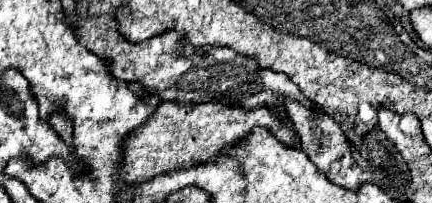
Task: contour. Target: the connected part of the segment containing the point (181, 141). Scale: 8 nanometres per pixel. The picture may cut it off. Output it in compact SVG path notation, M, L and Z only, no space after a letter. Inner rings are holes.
M165 102L157 114L153 114L153 122L145 126L145 130L137 130L133 138L129 138L129 146L125 146L125 168L129 170L129 178L149 178L149 174L157 174L157 170L173 170L173 166L189 166L189 162L205 162L209 154L217 154L225 144L239 142L245 138L245 134L253 126L265 126L269 128L277 140L281 140L285 146L299 148L299 140L293 134L293 126L289 120L281 120L275 110L267 108L255 108L255 110L243 110L243 108L229 108L219 102L207 102L207 104L177 104L177 102Z

